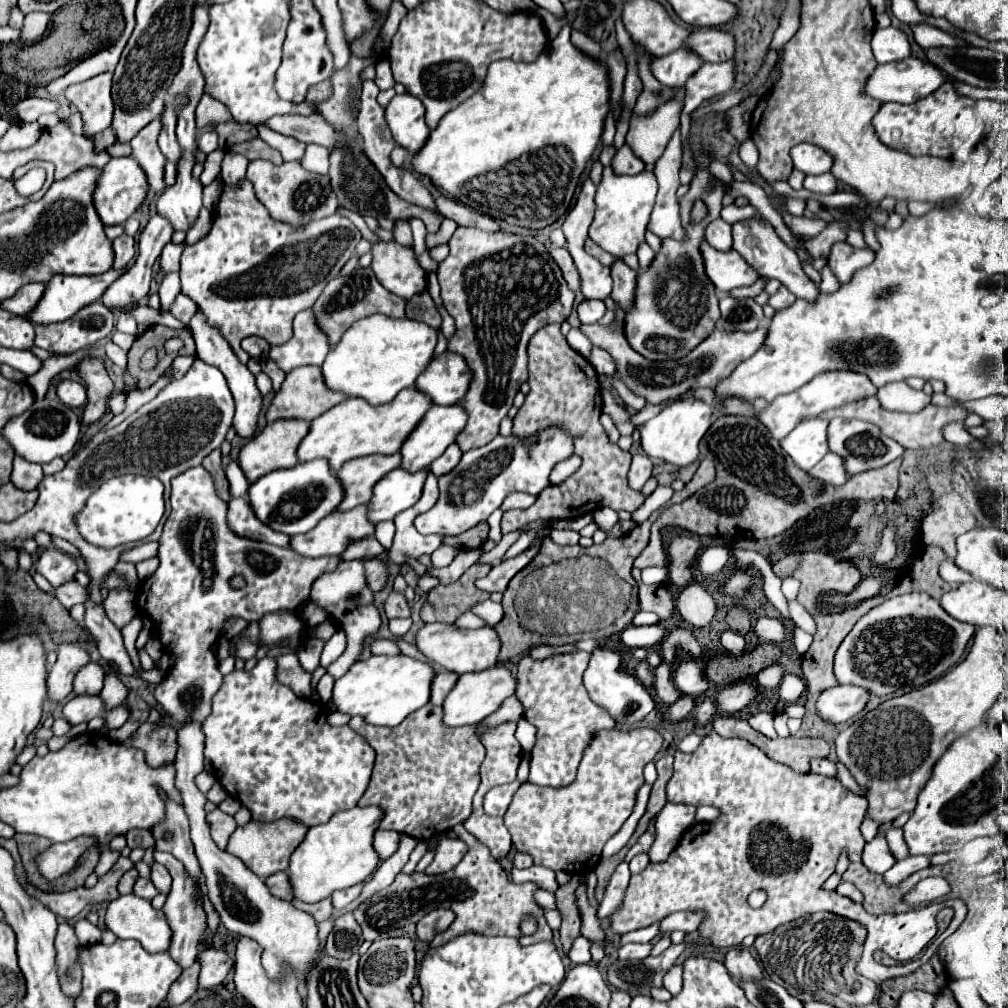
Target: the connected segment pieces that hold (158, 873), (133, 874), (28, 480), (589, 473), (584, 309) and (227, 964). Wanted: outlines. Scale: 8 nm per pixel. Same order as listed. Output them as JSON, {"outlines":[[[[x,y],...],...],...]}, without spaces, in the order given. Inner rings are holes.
{"outlines":[[[[156,862],[152,864],[152,876],[150,876],[150,880],[152,880],[154,886],[158,888],[158,892],[162,892],[162,894],[168,896],[170,886],[172,886],[172,878],[170,878],[168,870],[166,870],[162,864],[156,864]]],[[[136,868],[128,870],[128,872],[120,878],[120,882],[118,882],[118,892],[120,892],[120,894],[130,894],[130,892],[132,892],[132,886],[134,886],[134,882],[136,882],[136,878],[138,878]]],[[[20,456],[14,458],[14,470],[12,470],[10,482],[12,482],[16,488],[34,490],[34,488],[38,488],[38,484],[40,484],[42,480],[44,480],[42,466],[32,464],[32,462],[26,462],[26,460],[20,458]]],[[[546,324],[530,338],[528,384],[530,392],[514,418],[512,434],[530,436],[550,424],[562,424],[574,436],[574,454],[582,458],[582,466],[566,482],[546,488],[546,492],[542,492],[530,508],[508,510],[502,516],[502,532],[518,530],[538,518],[578,518],[580,514],[602,506],[610,506],[616,512],[634,512],[644,502],[644,496],[628,488],[626,474],[630,468],[630,454],[608,442],[608,436],[600,424],[602,400],[598,374],[584,356],[568,346],[566,338],[560,334],[560,324]]],[[[584,300],[578,304],[578,318],[582,324],[596,324],[606,312],[602,300]]],[[[210,948],[202,952],[200,960],[202,960],[202,972],[200,972],[198,982],[202,988],[214,988],[222,984],[234,966],[226,948]]]]}

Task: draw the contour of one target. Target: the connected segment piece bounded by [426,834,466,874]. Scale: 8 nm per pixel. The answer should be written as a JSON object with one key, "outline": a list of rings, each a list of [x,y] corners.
{"outline":[[[442,834],[436,856],[432,860],[432,864],[426,868],[428,874],[442,874],[452,870],[462,856],[466,854],[466,844],[462,844],[462,840],[450,840],[446,834]]]}

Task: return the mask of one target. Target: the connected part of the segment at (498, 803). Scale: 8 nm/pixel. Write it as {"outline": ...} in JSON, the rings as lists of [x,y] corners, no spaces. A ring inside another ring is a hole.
{"outline":[[[518,780],[512,782],[512,784],[504,784],[496,786],[491,789],[486,795],[484,800],[484,810],[486,814],[490,816],[503,817],[510,800],[512,800],[512,794],[518,790]]]}

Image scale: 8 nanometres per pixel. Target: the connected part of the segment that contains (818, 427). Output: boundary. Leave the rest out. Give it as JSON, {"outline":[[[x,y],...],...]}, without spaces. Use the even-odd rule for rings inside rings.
{"outline":[[[824,418],[804,420],[780,444],[800,468],[808,470],[830,452],[826,444],[826,432],[828,420]]]}

